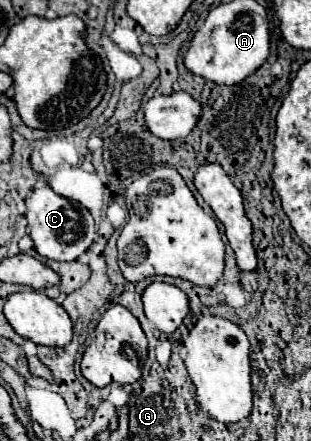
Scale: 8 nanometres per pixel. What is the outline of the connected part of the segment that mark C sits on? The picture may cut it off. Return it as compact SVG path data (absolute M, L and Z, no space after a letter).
M49 186L33 190L25 202L27 202L25 218L29 222L29 236L39 256L57 262L73 262L93 244L97 232L95 220L87 208L81 208L81 204L65 200L63 196L55 194Z

